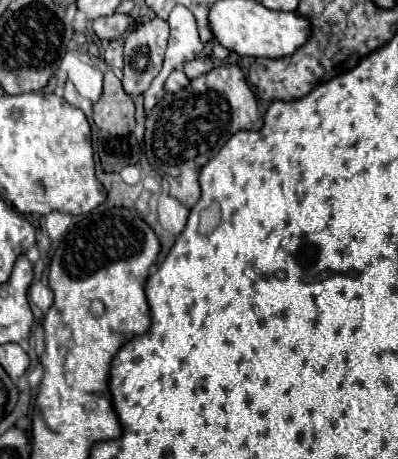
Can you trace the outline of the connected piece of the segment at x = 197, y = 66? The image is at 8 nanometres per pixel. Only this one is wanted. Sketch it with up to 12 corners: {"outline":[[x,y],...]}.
{"outline":[[211,58],[187,62],[183,72],[189,78],[207,74],[215,64]]}

